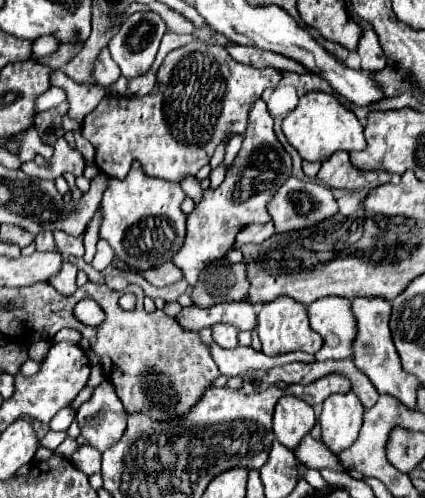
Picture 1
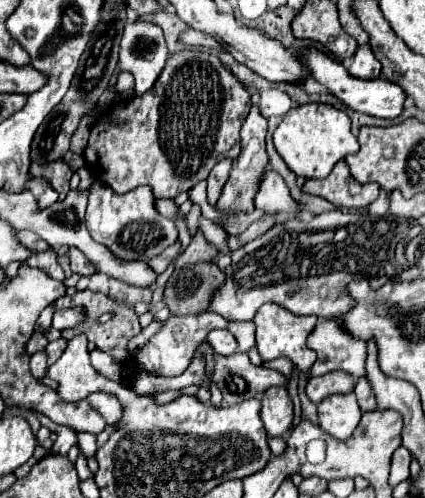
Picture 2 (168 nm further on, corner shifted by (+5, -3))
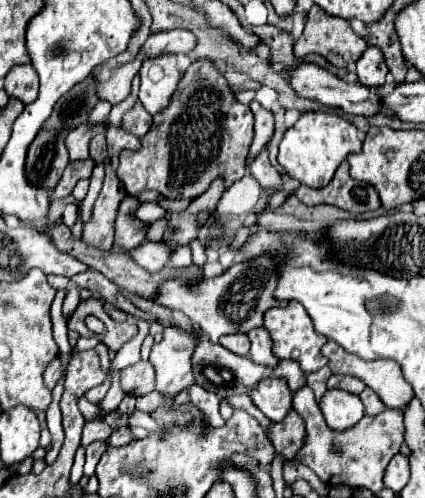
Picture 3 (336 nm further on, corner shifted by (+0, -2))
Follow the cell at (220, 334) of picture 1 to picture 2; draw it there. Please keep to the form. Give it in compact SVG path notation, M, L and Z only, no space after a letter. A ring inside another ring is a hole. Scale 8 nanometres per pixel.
M211 331L207 341L219 355L233 355L237 351L237 341L229 331Z

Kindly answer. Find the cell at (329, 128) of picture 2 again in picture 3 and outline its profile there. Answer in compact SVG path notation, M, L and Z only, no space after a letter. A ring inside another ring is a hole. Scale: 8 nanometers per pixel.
M302 112L298 122L286 130L280 142L278 162L300 184L306 184L310 188L322 188L332 180L340 162L350 152L360 152L360 150L362 142L358 138L356 126L344 120L342 116L332 112Z

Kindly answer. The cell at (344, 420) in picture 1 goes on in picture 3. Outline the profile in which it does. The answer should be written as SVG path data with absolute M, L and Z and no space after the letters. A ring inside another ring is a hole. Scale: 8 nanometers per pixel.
M326 390L320 402L320 410L326 418L326 424L336 432L344 432L356 426L364 416L360 396L344 390Z

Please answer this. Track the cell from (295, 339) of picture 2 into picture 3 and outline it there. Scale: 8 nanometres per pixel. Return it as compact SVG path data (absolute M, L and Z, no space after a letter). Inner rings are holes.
M290 302L286 308L270 308L264 314L264 326L272 336L272 342L274 342L272 352L276 358L296 360L304 374L318 372L326 364L326 358L320 354L320 348L326 344L328 338L322 338L322 334L314 330L314 322L310 314L306 314L306 310L302 310L298 302Z

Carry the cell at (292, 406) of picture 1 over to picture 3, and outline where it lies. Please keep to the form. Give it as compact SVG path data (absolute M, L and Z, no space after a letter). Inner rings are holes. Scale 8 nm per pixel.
M264 378L252 390L252 400L272 422L282 422L292 410L292 392L280 378Z

